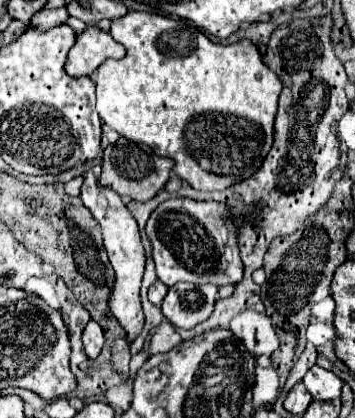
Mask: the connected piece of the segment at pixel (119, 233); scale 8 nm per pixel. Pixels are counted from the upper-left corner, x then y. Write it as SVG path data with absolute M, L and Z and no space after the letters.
M99 165L91 167L85 173L85 181L81 187L81 199L83 199L83 205L93 213L93 217L97 219L97 223L103 229L103 245L105 245L109 261L115 269L115 283L111 285L107 305L109 305L109 311L113 313L113 317L125 329L125 337L131 345L137 339L137 335L143 331L143 323L145 323L141 299L139 299L141 279L143 279L143 271L145 271L145 251L143 251L137 221L133 219L133 215L129 213L129 209L123 205L121 199L107 199L105 197L103 189L99 185L99 173L101 173Z

